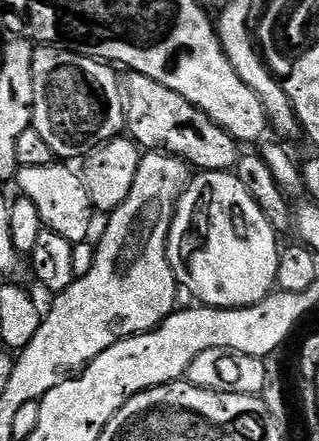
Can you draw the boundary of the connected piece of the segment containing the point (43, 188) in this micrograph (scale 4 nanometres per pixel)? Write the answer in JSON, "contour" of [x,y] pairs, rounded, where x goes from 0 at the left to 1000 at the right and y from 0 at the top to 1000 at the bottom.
{"contour":[[[182,363],[157,376],[129,376],[125,381],[60,376],[50,397],[53,438],[66,447],[100,454],[141,519],[201,535],[201,544],[226,551],[266,549],[285,537],[282,501],[301,492],[301,478],[282,465],[282,447],[263,426],[248,388],[241,383],[216,385],[207,376],[216,374]]]}

